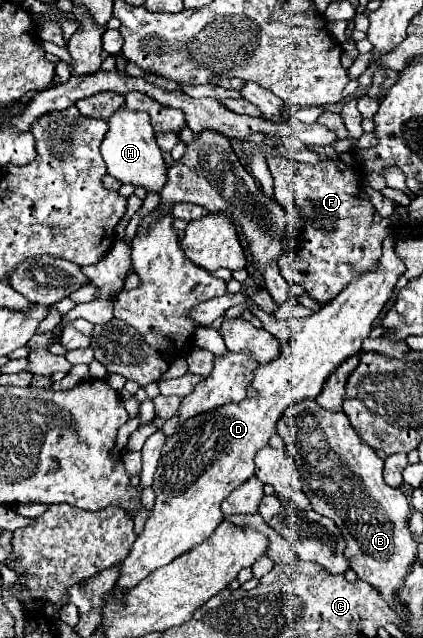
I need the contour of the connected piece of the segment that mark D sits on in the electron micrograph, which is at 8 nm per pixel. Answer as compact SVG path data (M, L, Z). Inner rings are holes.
M390 237L384 239L382 249L384 253L376 271L354 279L336 299L304 319L292 317L278 321L266 315L242 291L205 301L190 311L194 321L200 325L210 325L228 307L248 305L252 313L260 317L264 329L280 341L282 355L268 365L256 367L254 377L248 383L258 393L256 397L246 397L240 403L228 403L204 415L196 415L188 419L176 435L166 439L152 485L156 491L156 505L150 511L144 531L134 541L130 555L122 563L122 575L116 583L118 587L130 589L138 585L144 575L152 573L156 567L168 565L178 555L206 541L224 521L220 511L222 499L226 499L236 487L254 475L254 455L268 445L272 435L276 435L276 425L286 407L296 401L316 399L324 389L328 375L332 375L340 363L362 349L362 341L368 337L384 303L392 297L398 277L406 271L404 263L394 253L394 243Z

